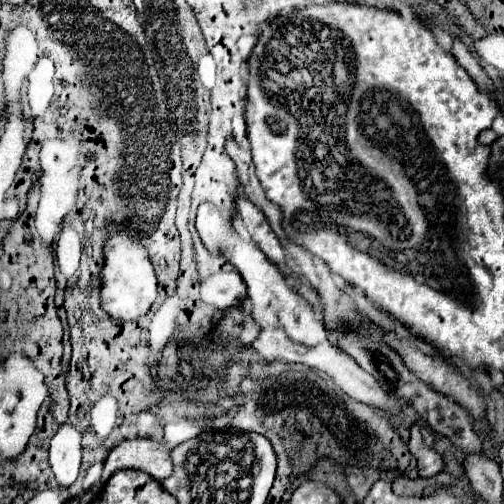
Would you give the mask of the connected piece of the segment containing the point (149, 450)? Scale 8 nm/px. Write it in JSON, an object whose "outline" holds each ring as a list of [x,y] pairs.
{"outline":[[[153,439],[123,441],[115,449],[111,449],[101,473],[101,481],[105,483],[113,473],[123,469],[139,469],[153,479],[163,481],[171,475],[169,449]]]}

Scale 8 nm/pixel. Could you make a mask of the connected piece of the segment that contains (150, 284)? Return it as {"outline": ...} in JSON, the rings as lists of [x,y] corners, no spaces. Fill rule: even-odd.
{"outline":[[[113,229],[105,245],[105,265],[101,271],[101,307],[111,317],[121,317],[123,321],[132,321],[144,316],[157,298],[157,279],[147,257],[147,249],[129,233]]]}

